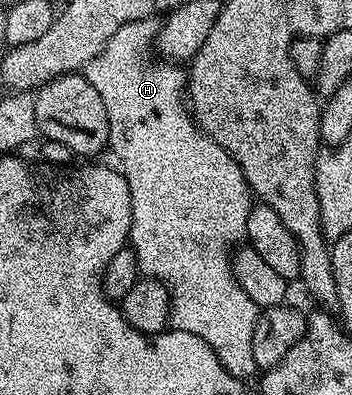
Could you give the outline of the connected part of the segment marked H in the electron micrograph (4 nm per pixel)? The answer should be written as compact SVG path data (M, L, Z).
M154 18L149 20L134 20L130 24L120 26L120 30L116 30L116 34L112 34L108 46L104 46L104 50L98 57L94 59L91 64L86 65L84 75L88 82L92 82L92 86L96 86L96 90L100 94L101 100L104 102L104 110L108 110L108 122L110 123L110 143L108 148L109 151L114 151L114 156L118 159L118 161L116 161L117 167L120 169L123 178L126 179L130 187L132 222L130 223L130 239L128 244L129 247L134 249L134 253L136 254L139 273L141 273L143 277L160 280L169 288L170 324L173 325L177 331L196 334L200 338L204 338L204 342L208 342L208 346L212 346L212 350L220 358L222 365L225 366L233 376L247 378L246 376L255 375L255 373L259 371L256 366L256 358L252 358L252 330L258 321L260 309L254 305L252 298L248 298L248 294L244 294L240 282L236 282L236 278L234 277L234 265L232 263L232 253L236 246L241 245L243 241L245 241L246 223L248 222L248 214L252 207L252 193L236 161L232 159L232 157L211 138L211 136L204 135L204 133L198 129L198 125L194 123L188 111L188 105L184 99L184 89L186 87L186 78L188 75L187 69L179 66L177 63L163 62L158 58L150 60L150 52L151 49L155 47L159 27L159 21Z

